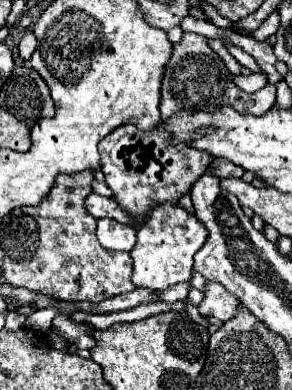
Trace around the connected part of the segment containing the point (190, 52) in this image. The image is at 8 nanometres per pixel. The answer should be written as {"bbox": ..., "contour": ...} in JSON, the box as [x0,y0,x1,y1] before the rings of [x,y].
{"bbox":[160,31,276,121],"contour":[[[186,31],[182,41],[174,45],[172,57],[164,69],[160,113],[162,113],[162,121],[168,121],[174,113],[180,113],[182,109],[194,113],[194,109],[218,109],[218,105],[230,105],[232,109],[238,109],[238,113],[264,115],[274,105],[274,99],[276,99],[274,85],[268,85],[256,93],[244,93],[234,83],[234,77],[226,69],[224,61],[212,51],[208,39]]]}

